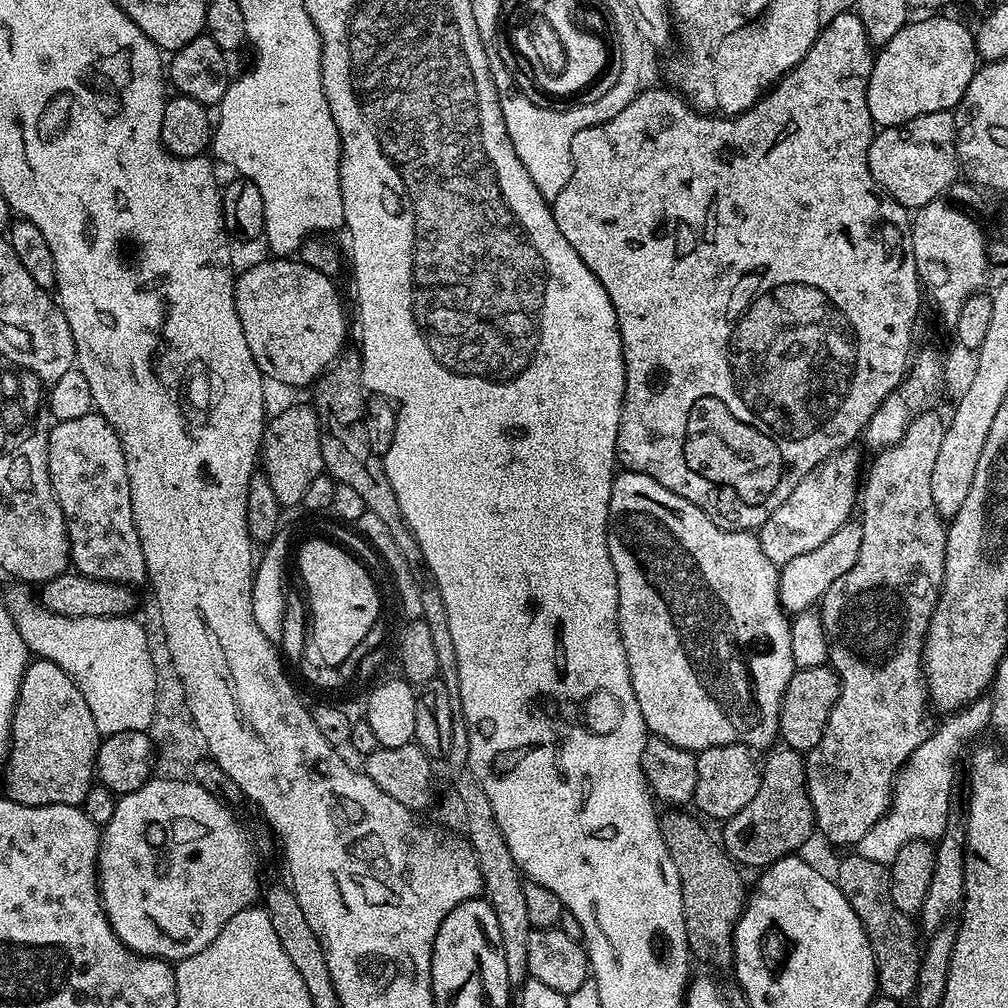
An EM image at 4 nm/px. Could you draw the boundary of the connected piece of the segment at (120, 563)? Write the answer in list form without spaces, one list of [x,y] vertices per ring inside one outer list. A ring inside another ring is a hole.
[[[95,410],[82,418],[57,422],[48,432],[48,473],[66,522],[71,567],[95,580],[143,585],[148,571],[134,526],[126,458],[110,422]]]

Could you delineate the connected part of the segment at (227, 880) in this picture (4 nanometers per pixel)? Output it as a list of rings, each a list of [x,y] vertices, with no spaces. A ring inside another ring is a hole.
[[[153,778],[138,790],[125,792],[117,799],[114,818],[110,818],[110,822],[103,825],[100,838],[100,859],[98,861],[100,901],[114,934],[118,934],[120,941],[131,952],[137,952],[140,956],[159,956],[161,960],[169,962],[185,960],[190,958],[190,954],[198,954],[198,950],[210,946],[210,942],[214,942],[214,938],[218,938],[220,927],[226,922],[230,922],[230,918],[234,918],[234,914],[238,914],[243,908],[253,907],[257,903],[262,892],[262,884],[260,888],[260,864],[256,861],[256,848],[252,845],[247,830],[240,825],[239,818],[232,812],[235,811],[229,805],[225,804],[223,800],[219,800],[217,796],[211,796],[201,784],[196,783],[192,778],[182,781],[164,781]]]

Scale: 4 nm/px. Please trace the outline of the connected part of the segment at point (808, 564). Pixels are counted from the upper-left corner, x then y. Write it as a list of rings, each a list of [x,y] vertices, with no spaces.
[[[853,518],[838,526],[822,546],[808,551],[807,554],[800,555],[799,558],[790,558],[780,568],[780,581],[778,582],[778,594],[780,604],[785,612],[795,614],[807,608],[816,608],[820,599],[846,574],[846,570],[854,567],[854,562],[858,562],[858,550],[862,550],[862,526],[859,519]]]

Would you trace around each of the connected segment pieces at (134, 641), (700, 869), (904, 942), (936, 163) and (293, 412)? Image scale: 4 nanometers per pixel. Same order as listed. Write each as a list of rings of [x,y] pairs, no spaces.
[[[20,582],[11,586],[2,604],[14,626],[18,626],[22,642],[26,642],[33,657],[49,660],[66,670],[78,690],[82,690],[101,737],[147,730],[155,714],[158,665],[151,661],[154,648],[148,645],[148,632],[136,618],[70,618],[54,614],[40,603],[31,587]]]
[[[668,810],[660,816],[660,833],[674,858],[674,867],[678,869],[678,882],[682,886],[682,910],[688,927],[689,937],[697,938],[708,944],[713,950],[714,962],[718,966],[729,967],[733,958],[733,934],[740,916],[744,913],[746,884],[740,877],[741,869],[724,851],[723,843],[716,840],[688,813],[688,810]]]
[[[849,854],[837,866],[836,872],[834,871],[834,879],[846,902],[850,902],[854,914],[858,914],[858,922],[862,922],[864,933],[872,947],[879,995],[901,1002],[907,1001],[907,996],[908,999],[915,997],[922,940],[916,937],[918,928],[913,917],[894,906],[889,865],[870,862],[870,858]]]
[[[951,111],[931,112],[893,128],[879,129],[868,151],[870,174],[903,208],[915,210],[934,202],[957,183],[956,117]]]
[[[305,404],[282,409],[273,420],[271,417],[264,425],[264,442],[259,454],[262,472],[270,482],[270,490],[274,490],[274,498],[278,498],[285,509],[292,508],[295,504],[303,505],[310,482],[314,482],[314,478],[324,472],[320,417],[316,415],[315,407]]]

